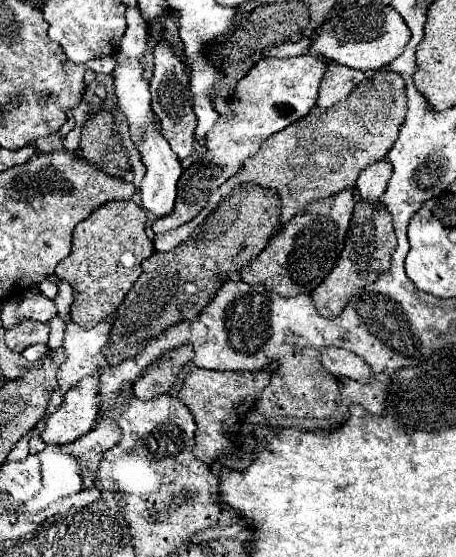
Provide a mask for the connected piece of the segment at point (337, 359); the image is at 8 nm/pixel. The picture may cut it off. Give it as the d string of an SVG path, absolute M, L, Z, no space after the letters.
M327 347L321 351L319 359L327 367L327 371L333 373L335 377L349 377L349 379L355 379L359 383L371 383L373 381L371 367L359 355L355 355L351 351Z

